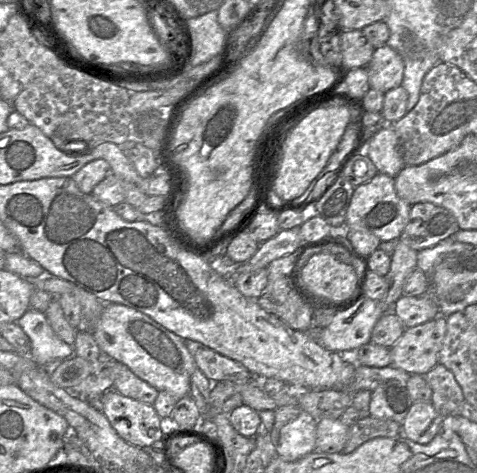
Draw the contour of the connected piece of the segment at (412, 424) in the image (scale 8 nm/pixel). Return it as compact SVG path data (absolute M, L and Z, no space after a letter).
M413 402L402 422L402 434L419 444L428 444L443 421L432 402Z

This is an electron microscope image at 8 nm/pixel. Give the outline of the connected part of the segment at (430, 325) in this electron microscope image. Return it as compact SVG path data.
M446 317L405 328L390 348L391 365L409 374L425 375L438 364L438 352L447 329Z

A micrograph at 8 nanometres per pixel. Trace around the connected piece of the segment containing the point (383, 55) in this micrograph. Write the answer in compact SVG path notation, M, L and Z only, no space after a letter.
M388 45L376 48L365 68L372 89L385 93L402 84L404 61L399 53Z

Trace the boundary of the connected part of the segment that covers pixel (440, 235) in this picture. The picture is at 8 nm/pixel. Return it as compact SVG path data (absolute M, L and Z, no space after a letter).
M419 202L411 205L408 222L399 240L420 251L435 246L459 229L449 210L431 202Z

